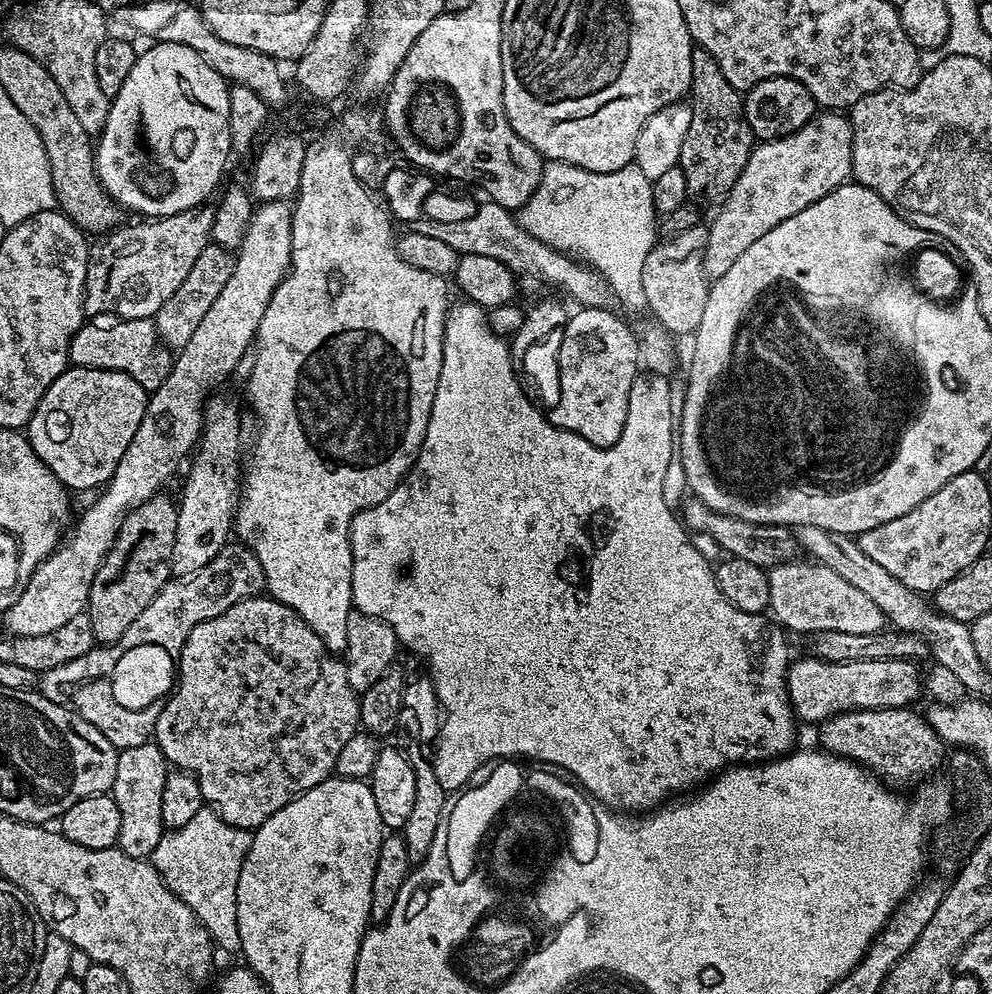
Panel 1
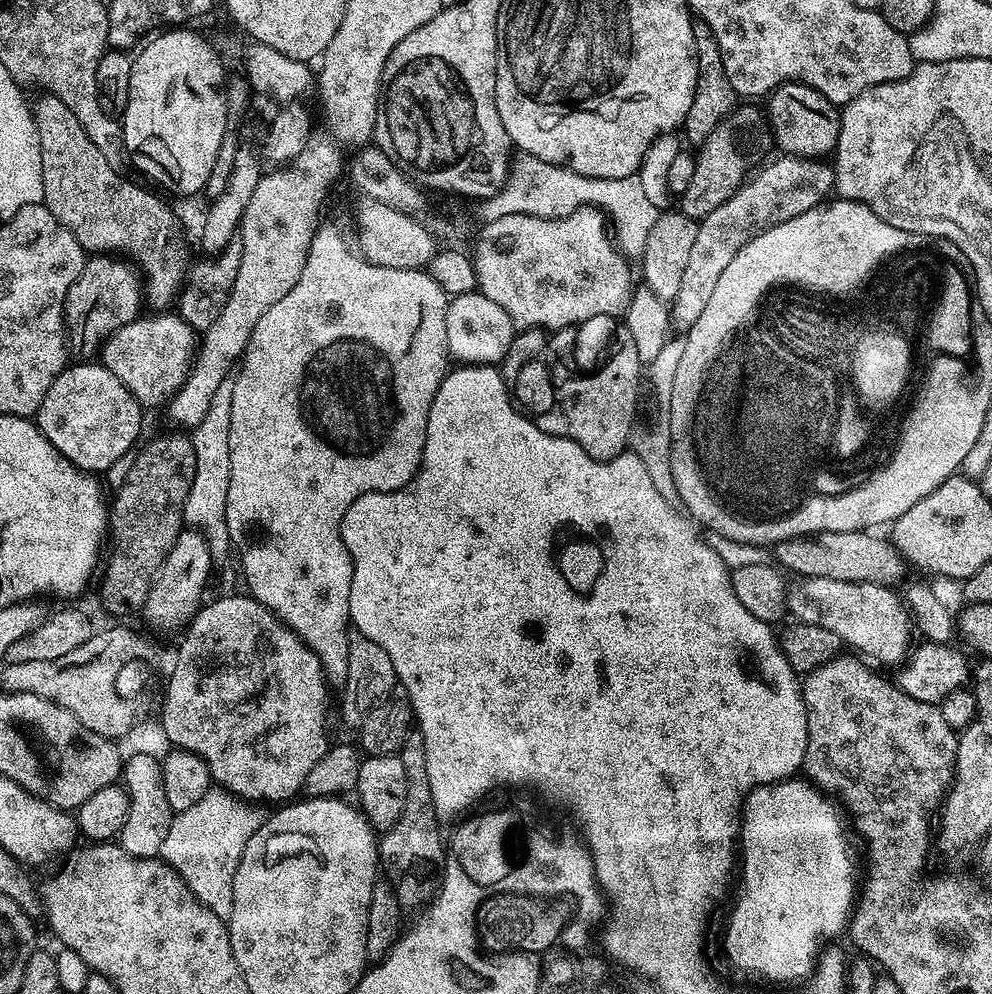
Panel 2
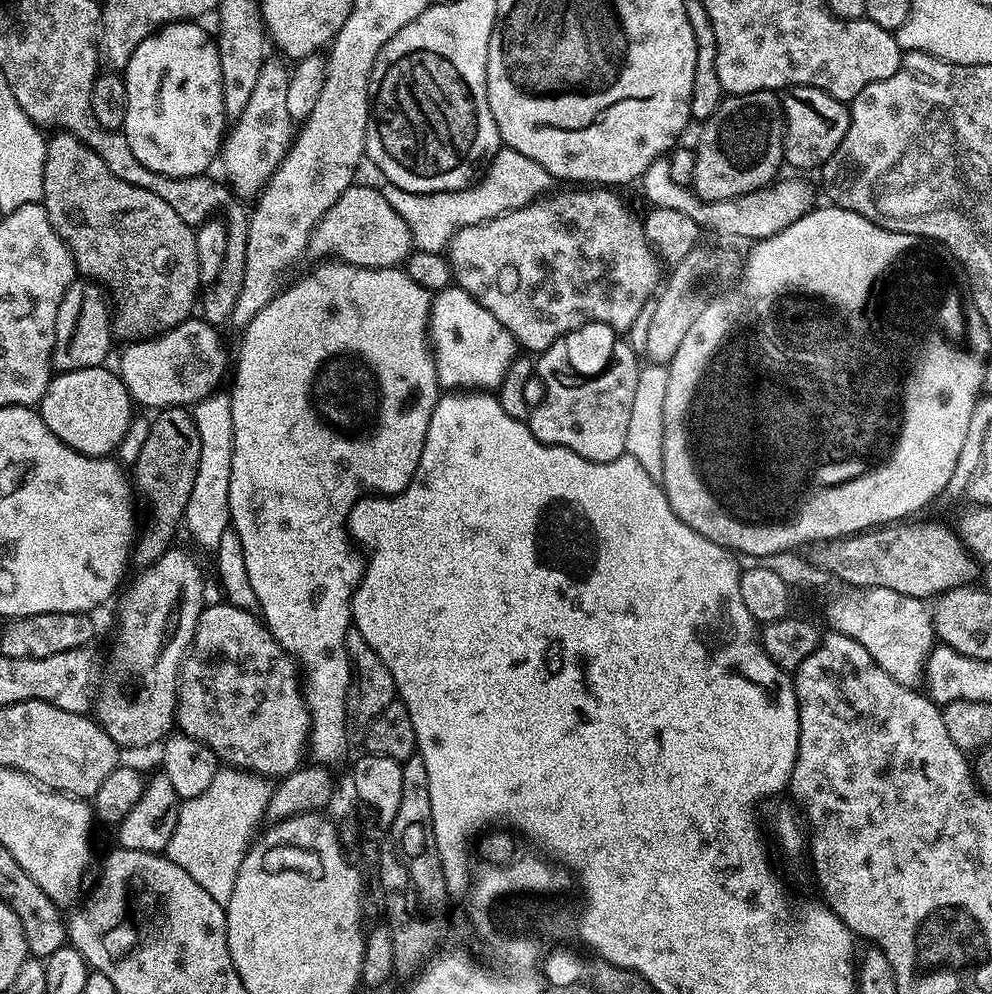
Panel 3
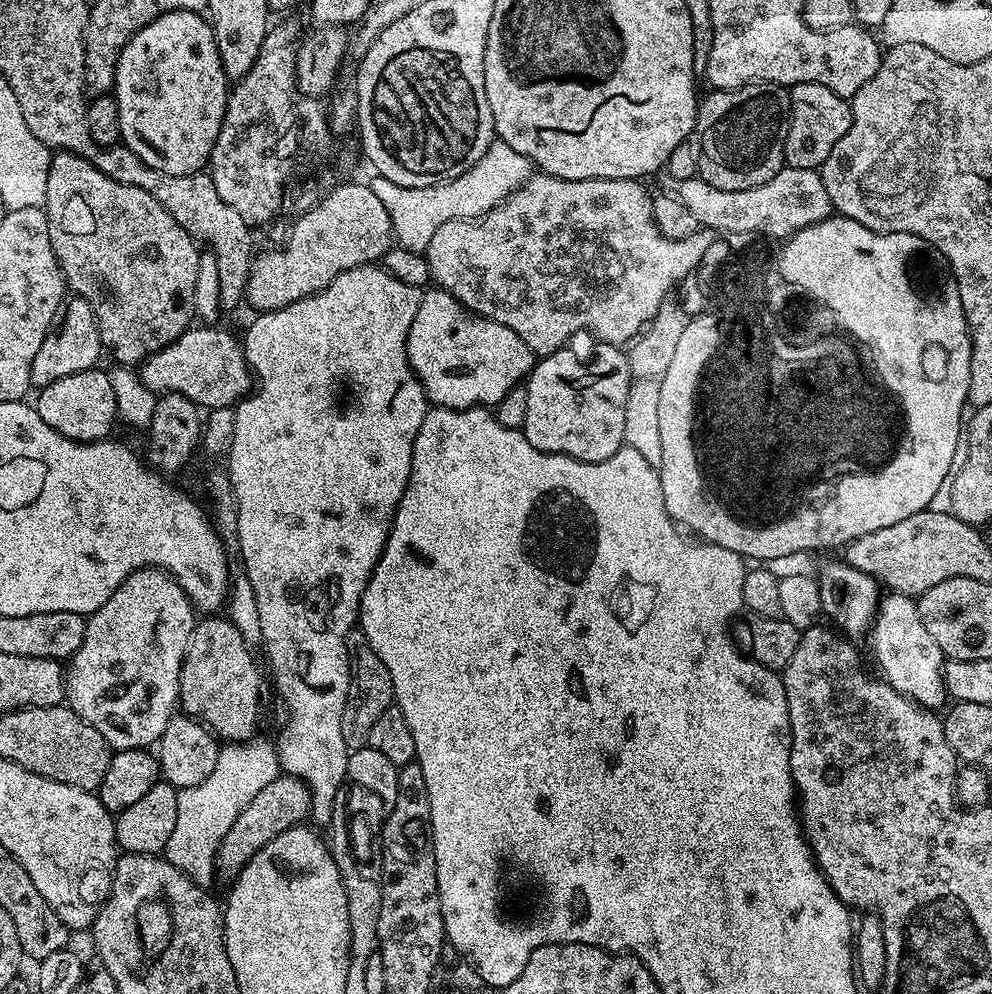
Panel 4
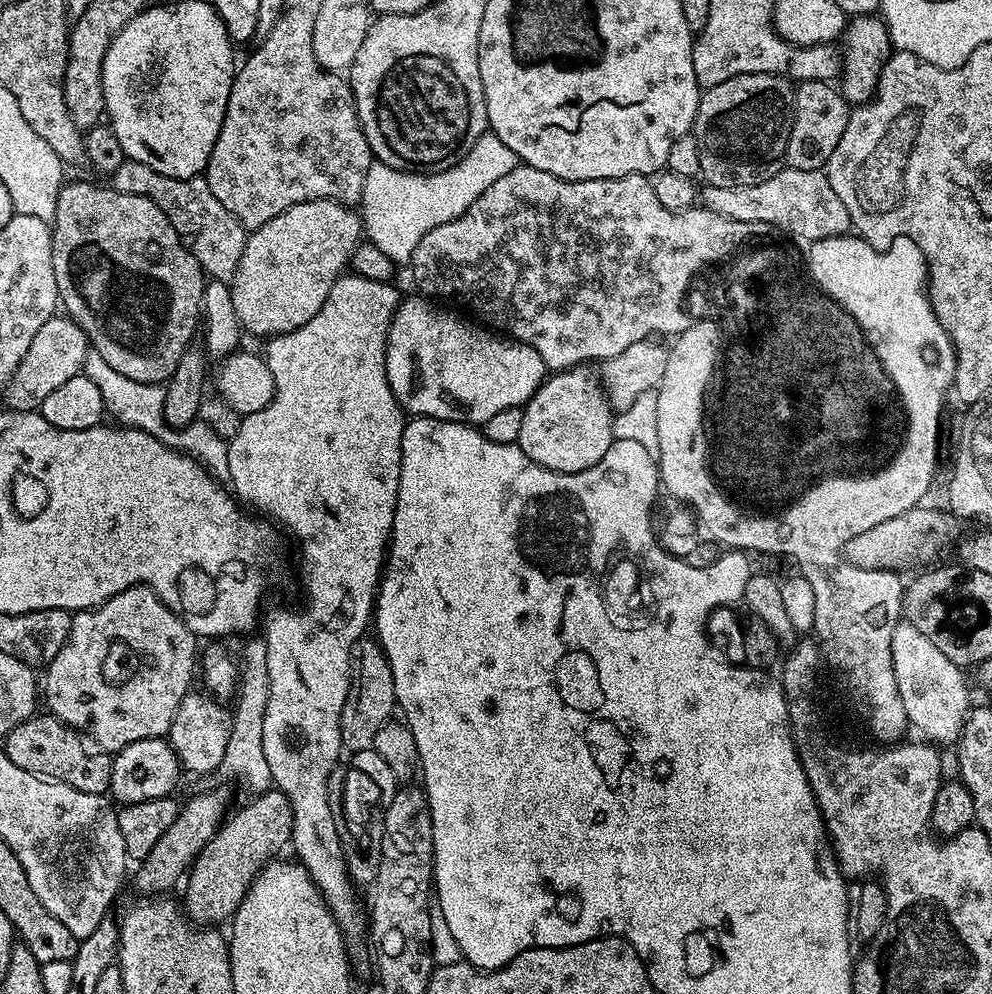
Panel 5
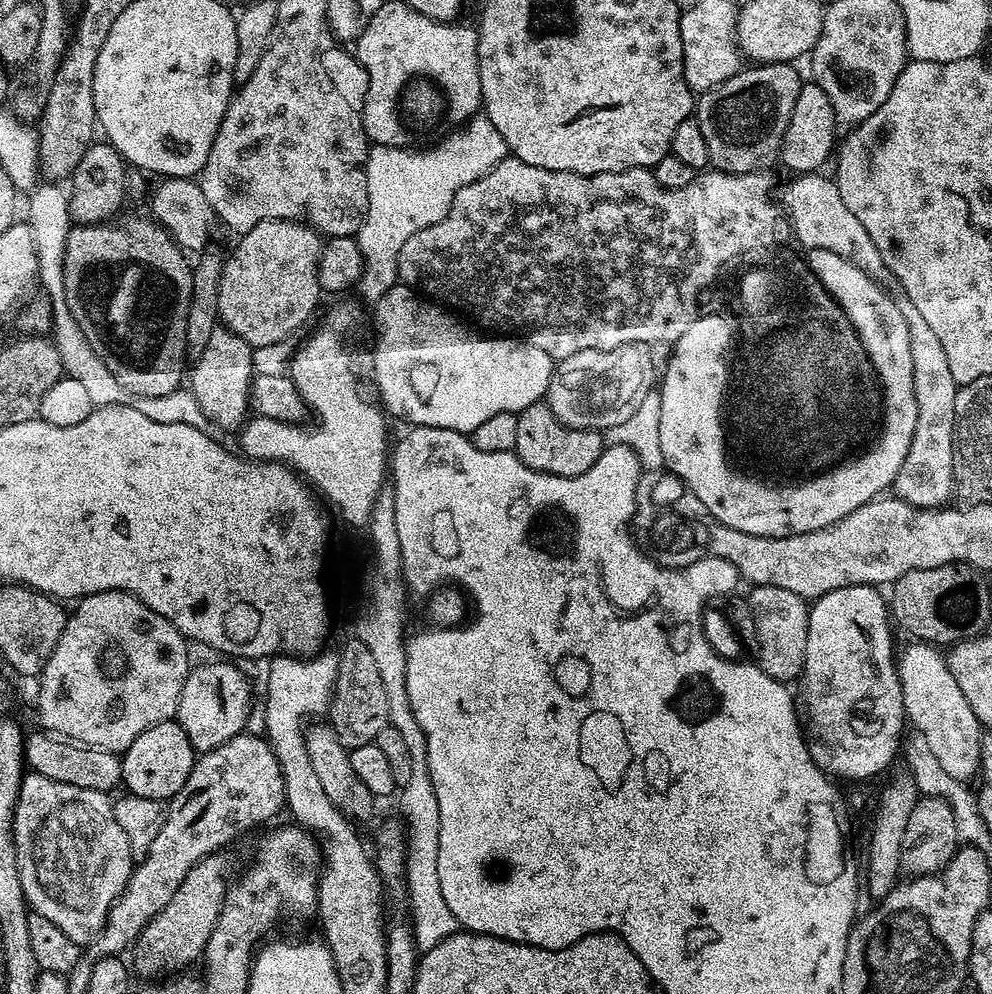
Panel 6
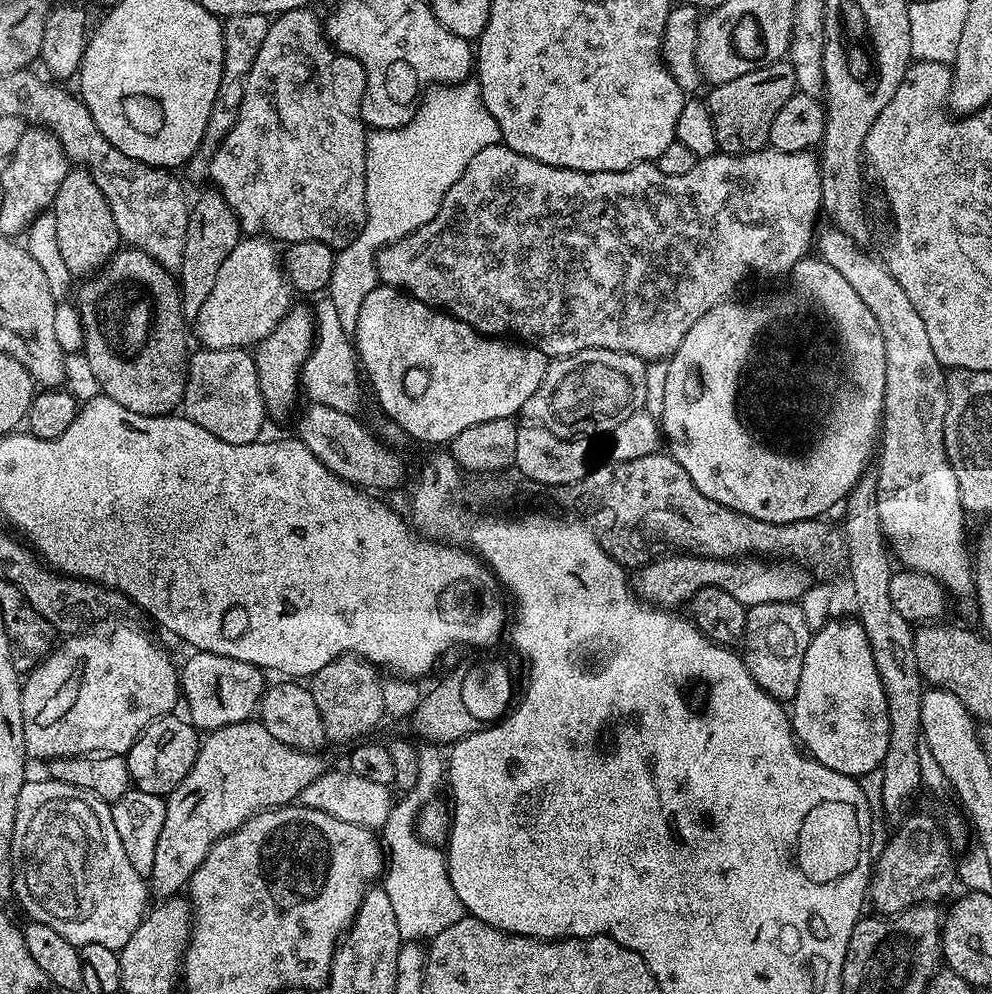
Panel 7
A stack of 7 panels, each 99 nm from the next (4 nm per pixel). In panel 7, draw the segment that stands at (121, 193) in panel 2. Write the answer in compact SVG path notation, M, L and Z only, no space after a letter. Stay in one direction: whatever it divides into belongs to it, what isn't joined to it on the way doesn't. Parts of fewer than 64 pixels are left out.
M124 246L81 284L84 285L74 298L74 304L79 309L81 326L84 328L82 355L90 362L90 370L94 370L101 393L114 398L118 406L134 410L134 414L166 416L175 413L184 402L190 355L190 332L184 329L186 321L179 279L140 248Z

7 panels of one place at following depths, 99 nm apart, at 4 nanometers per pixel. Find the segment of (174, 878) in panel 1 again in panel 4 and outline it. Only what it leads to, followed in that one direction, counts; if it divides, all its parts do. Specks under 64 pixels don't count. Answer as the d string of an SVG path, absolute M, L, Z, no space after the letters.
M256 739L225 743L218 754L214 774L198 786L177 791L178 822L174 824L174 834L170 834L170 842L166 842L162 856L195 884L211 885L211 880L218 876L216 855L226 834L230 834L230 828L254 798L282 774L275 745L270 740Z

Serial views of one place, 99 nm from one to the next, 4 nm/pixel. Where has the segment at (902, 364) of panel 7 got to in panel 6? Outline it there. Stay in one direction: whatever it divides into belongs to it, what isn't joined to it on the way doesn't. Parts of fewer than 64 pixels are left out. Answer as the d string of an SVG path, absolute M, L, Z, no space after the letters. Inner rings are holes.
M796 174L792 181L778 192L778 204L788 217L791 235L796 236L804 250L821 248L830 250L830 254L838 254L838 258L846 258L846 262L854 262L858 270L872 277L877 282L891 281L892 271L886 266L878 246L874 246L874 238L866 234L862 222L854 218L854 214L842 202L842 194L838 194L835 179L824 177L824 174ZM784 207L784 208L783 208ZM900 298L896 300L896 305L910 330L916 425L910 450L900 463L900 472L894 481L895 495L916 508L943 508L954 496L954 398L958 386L954 382L954 374L950 374L950 366L946 366L942 342L938 342L938 337L923 320L922 314L914 310L914 302Z

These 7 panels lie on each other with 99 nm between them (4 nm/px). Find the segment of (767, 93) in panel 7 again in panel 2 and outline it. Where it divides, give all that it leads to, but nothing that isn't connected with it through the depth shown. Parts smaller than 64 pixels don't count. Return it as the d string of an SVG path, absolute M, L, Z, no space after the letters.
M744 102L733 108L731 114L706 137L703 144L699 145L695 153L696 165L690 186L686 186L684 193L678 197L678 210L691 220L702 221L706 218L706 214L710 214L710 210L718 210L718 206L722 206L726 198L733 196L739 190L740 185L748 179L753 169L769 155L767 152L768 144L770 148L770 130L766 125L766 118L761 109L759 112L752 104L755 103Z

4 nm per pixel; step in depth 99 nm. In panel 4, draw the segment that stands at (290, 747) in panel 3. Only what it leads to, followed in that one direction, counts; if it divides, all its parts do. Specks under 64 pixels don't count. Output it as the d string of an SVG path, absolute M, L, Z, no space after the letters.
M208 614L197 623L188 644L188 654L180 671L179 707L183 715L193 717L212 729L221 741L239 742L247 740L260 724L260 703L264 700L264 676L251 647L244 643L238 626L234 626L227 615Z

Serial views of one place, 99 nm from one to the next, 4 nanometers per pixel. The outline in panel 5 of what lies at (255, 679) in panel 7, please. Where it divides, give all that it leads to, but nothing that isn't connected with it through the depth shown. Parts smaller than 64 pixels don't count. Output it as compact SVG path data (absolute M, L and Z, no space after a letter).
M189 690L182 698L178 710L174 714L174 722L170 726L167 734L167 741L176 751L176 756L180 760L181 769L185 773L193 772L196 776L204 776L207 772L216 772L220 763L224 761L226 754L226 742L230 742L230 730L232 729L232 713L226 707L223 708L221 701L207 691Z

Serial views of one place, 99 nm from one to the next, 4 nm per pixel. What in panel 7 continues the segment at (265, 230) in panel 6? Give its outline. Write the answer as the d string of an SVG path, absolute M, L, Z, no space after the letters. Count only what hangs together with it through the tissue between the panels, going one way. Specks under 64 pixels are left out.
M241 238L238 246L230 250L226 262L218 269L218 279L214 281L214 287L198 310L198 318L194 322L194 336L200 339L199 347L210 350L230 350L231 348L251 349L261 344L272 333L274 326L286 318L286 314L294 306L294 289L284 275L281 249L268 238Z

